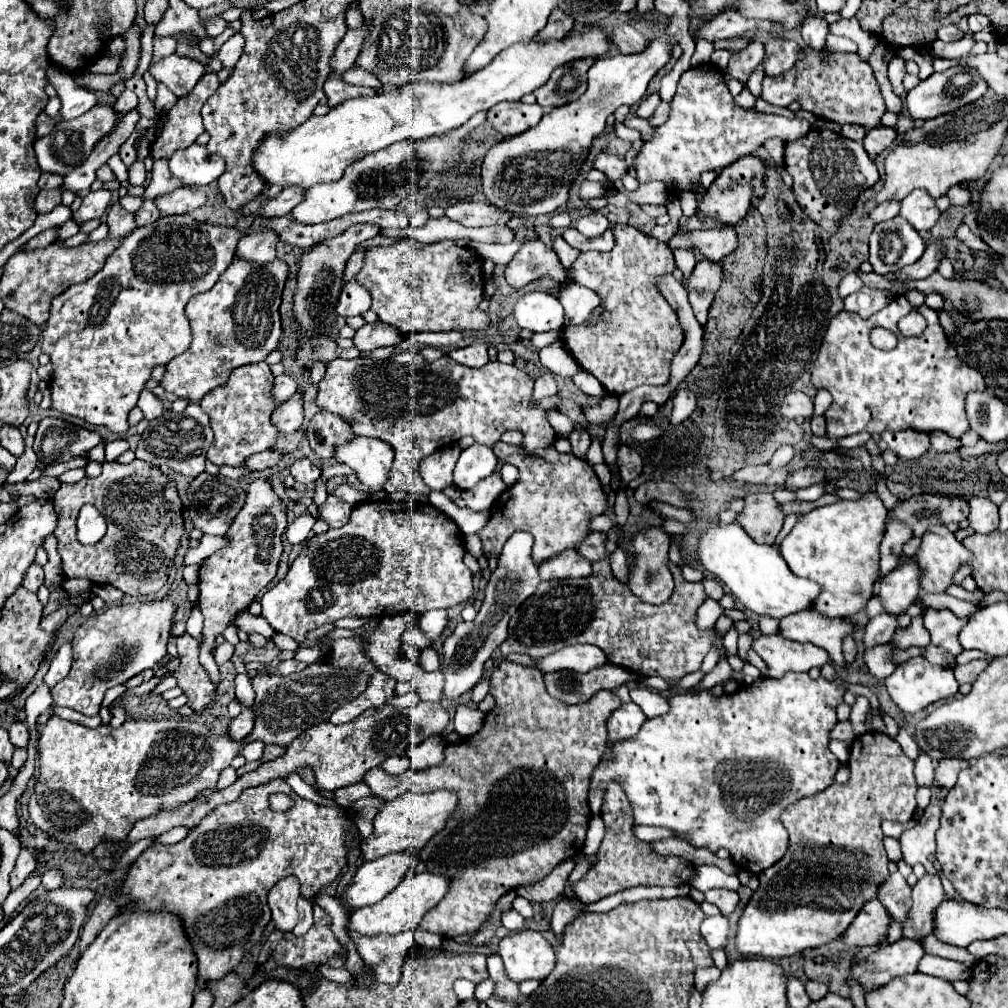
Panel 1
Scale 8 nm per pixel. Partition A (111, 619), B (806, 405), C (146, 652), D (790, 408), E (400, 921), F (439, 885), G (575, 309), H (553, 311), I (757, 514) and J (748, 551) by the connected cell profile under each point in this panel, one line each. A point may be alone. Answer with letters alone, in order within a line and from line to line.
A C
B D
E F
G
H
I
J

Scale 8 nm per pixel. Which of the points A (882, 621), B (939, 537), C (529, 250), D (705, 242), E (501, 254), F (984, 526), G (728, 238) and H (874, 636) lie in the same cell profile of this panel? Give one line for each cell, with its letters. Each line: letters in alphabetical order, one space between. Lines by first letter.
A H
B
C
D G
E
F

